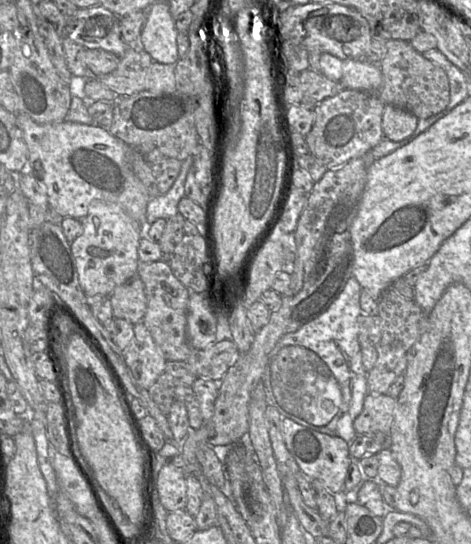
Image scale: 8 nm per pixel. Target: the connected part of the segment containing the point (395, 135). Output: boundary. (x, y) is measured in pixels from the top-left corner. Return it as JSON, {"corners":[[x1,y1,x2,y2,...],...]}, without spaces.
{"corners":[[385,105,382,116,382,130,385,138,400,142,412,137,417,128,418,118,410,112]]}

